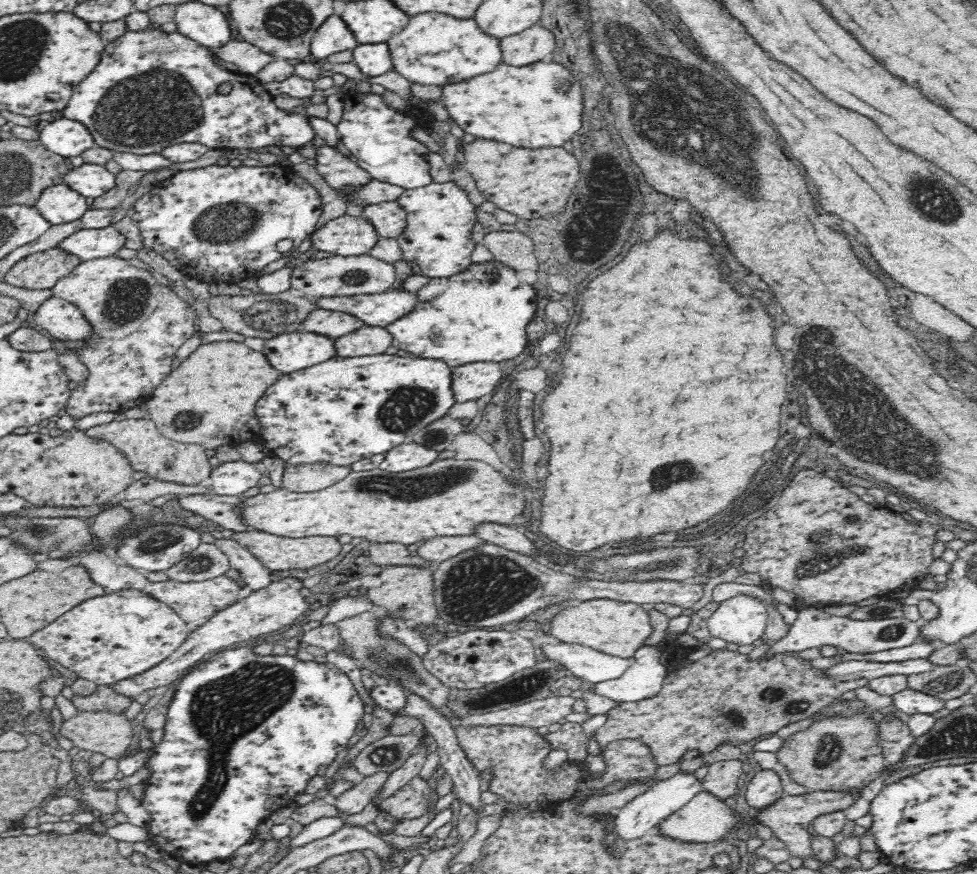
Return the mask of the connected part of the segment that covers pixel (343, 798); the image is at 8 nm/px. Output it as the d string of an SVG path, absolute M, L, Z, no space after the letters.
M380 772L365 776L360 782L353 784L334 799L332 804L339 812L339 817L345 821L349 815L362 812L362 809L366 808L371 799L376 796L376 792L384 784L388 775L388 772Z

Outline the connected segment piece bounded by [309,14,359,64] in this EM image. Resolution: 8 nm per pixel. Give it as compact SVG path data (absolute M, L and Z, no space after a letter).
M332 14L316 30L311 40L309 54L321 64L332 54L346 50L354 51L358 46L356 38L348 30L348 25L340 16Z

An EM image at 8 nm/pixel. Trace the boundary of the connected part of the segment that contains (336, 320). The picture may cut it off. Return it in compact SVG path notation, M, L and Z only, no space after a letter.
M320 308L307 314L297 331L311 332L312 334L321 334L326 338L337 339L364 325L363 320L350 314Z

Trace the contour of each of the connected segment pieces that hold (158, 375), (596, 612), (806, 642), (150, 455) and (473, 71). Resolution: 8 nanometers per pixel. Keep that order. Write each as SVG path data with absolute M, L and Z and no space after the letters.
M115 255L82 261L72 274L58 280L51 289L54 296L75 304L90 323L91 335L69 347L89 370L88 376L71 392L65 407L66 415L75 420L98 412L124 413L142 405L150 392L172 372L174 352L199 332L198 312L193 303L157 283L152 272L136 268L130 265L129 260Z
M610 599L588 600L578 606L566 607L557 615L550 627L553 641L584 645L623 659L634 657L636 651L642 648L644 642L654 634L654 627L650 623L650 615L642 605Z
M802 607L798 610L798 616L788 634L773 643L759 660L770 660L776 654L784 652L798 652L806 648L818 648L822 645L831 644L851 653L869 655L896 648L904 648L914 644L919 638L919 628L916 622L906 617L879 618L874 620L850 620L846 617L830 615L820 607Z
M144 418L142 420L122 420L110 422L85 432L88 437L109 442L119 449L128 459L130 467L134 471L143 472L147 477L161 480L162 482L174 482L176 484L200 484L206 478L210 478L213 472L205 448L199 444L184 444L169 440L164 437L156 427L156 424Z
M436 12L411 17L404 30L389 38L387 44L393 70L411 83L424 86L458 84L492 72L502 63L499 40L482 32L475 20L460 20Z

